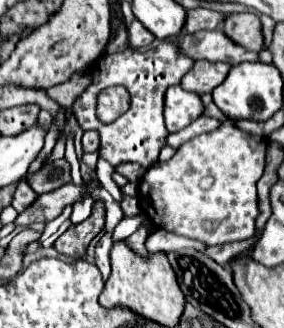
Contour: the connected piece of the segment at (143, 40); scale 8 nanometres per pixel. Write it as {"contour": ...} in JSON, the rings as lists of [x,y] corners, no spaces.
{"contour":[[[137,19],[129,25],[127,33],[129,33],[129,47],[147,47],[155,39],[155,35],[147,27],[143,27]]]}

